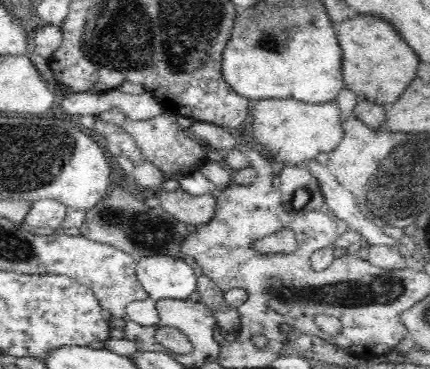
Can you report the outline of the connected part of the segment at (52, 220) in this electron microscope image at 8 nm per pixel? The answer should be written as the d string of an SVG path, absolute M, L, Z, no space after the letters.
M55 199L36 200L32 203L23 224L29 230L32 228L52 228L61 231L67 212L70 209Z

